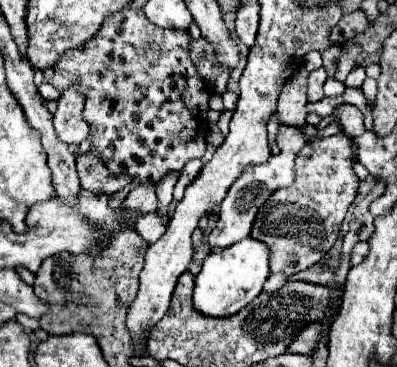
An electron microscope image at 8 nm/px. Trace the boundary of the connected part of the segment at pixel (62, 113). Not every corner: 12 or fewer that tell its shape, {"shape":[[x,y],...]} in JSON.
{"shape":[[67,88],[57,100],[53,124],[59,140],[89,138],[81,120],[85,96]]}

